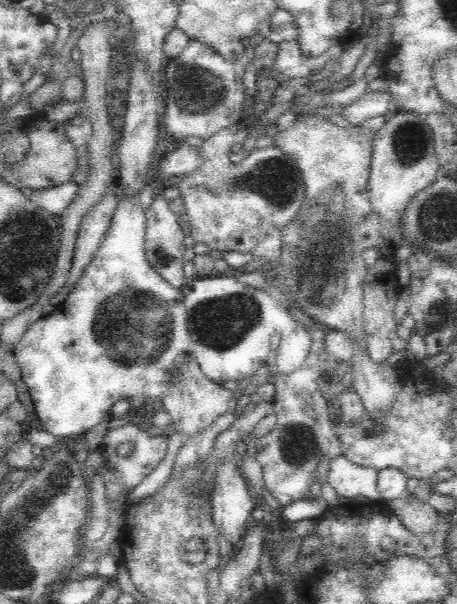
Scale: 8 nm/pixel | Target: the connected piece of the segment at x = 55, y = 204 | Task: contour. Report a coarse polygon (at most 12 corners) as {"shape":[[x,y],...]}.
{"shape":[[78,186],[28,192],[49,214],[61,214],[77,197]]}

